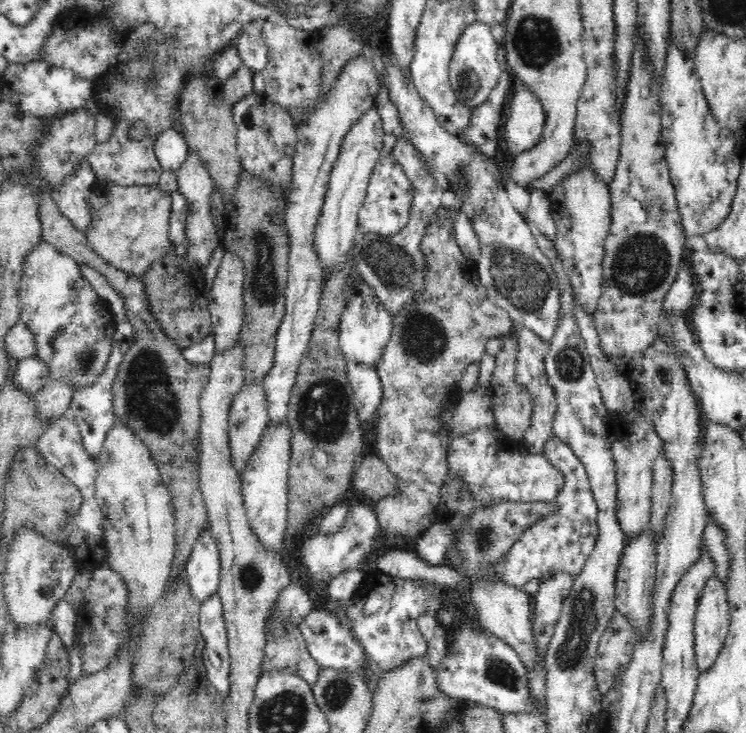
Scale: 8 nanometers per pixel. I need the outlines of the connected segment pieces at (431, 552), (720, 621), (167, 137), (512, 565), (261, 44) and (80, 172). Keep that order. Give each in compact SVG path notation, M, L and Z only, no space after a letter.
M434 521L426 532L415 540L416 554L429 565L446 564L446 551L451 546L453 531L450 523Z
M716 575L709 578L697 600L694 650L698 671L708 670L724 646L730 626L727 588Z
M174 127L163 130L156 139L154 152L163 170L174 173L186 160L189 148L184 135Z
M557 437L546 442L543 455L552 467L564 475L563 489L554 500L557 509L548 516L533 522L530 528L526 528L512 549L508 550L508 556L502 562L494 566L486 566L476 576L468 578L468 588L476 583L483 583L490 577L490 579L502 579L522 589L529 580L541 579L544 574L554 572L554 570L563 570L575 578L594 550L599 534L598 511L586 468L580 460L576 459L572 447L562 443Z
M256 21L241 28L241 33L235 38L240 59L253 73L264 72L268 64L268 47L262 36L262 25Z
M87 157L78 164L74 174L70 174L62 186L58 186L56 202L58 209L80 232L90 226L90 192L95 184L95 174L87 163Z

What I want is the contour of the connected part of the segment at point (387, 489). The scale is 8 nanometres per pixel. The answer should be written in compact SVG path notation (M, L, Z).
M370 456L358 461L351 486L376 503L398 492L398 478L378 456Z

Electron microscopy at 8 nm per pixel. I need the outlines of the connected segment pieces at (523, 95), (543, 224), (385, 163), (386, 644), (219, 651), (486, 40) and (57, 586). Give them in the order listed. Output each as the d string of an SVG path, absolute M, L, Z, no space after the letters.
M520 88L505 113L504 128L508 154L516 157L540 142L545 125L545 110L533 92Z
M529 188L530 204L526 210L526 217L533 228L537 228L554 243L557 233L556 221L550 211L548 194L543 190Z
M385 134L383 136L382 152L370 174L367 195L358 213L359 234L374 233L380 236L393 236L400 230L404 230L410 221L413 184L404 172L402 165L393 157L392 151L397 140L396 135Z
M380 570L366 571L365 581L353 594L353 604L346 613L352 633L365 648L367 656L382 672L390 672L410 658L427 656L428 645L418 629L417 620L430 610L437 616L438 610L443 608L440 599L440 589L434 585L418 587L412 579L394 578Z
M218 593L212 594L199 608L199 627L205 641L202 657L211 685L223 699L230 696L231 662L224 609Z
M478 20L466 26L458 39L449 65L449 79L454 94L458 101L462 102L462 105L470 109L476 108L488 99L490 92L498 83L504 66L500 47L490 33L490 27Z
M22 526L9 547L4 570L4 600L13 623L18 628L42 626L56 603L65 598L76 571L66 548L42 537L33 528Z

